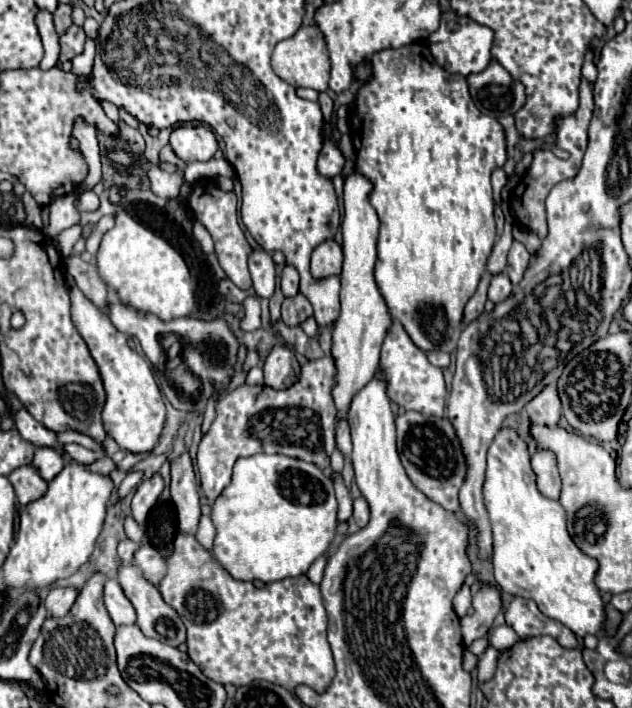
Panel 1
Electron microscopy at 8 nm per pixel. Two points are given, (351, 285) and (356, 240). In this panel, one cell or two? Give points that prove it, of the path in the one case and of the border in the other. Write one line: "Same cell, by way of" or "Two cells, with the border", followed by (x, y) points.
Same cell, by way of (359, 259)

